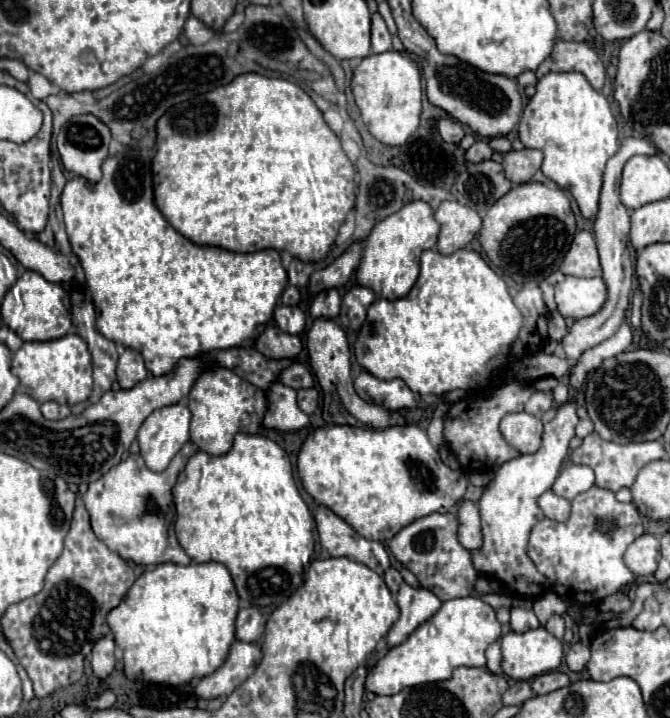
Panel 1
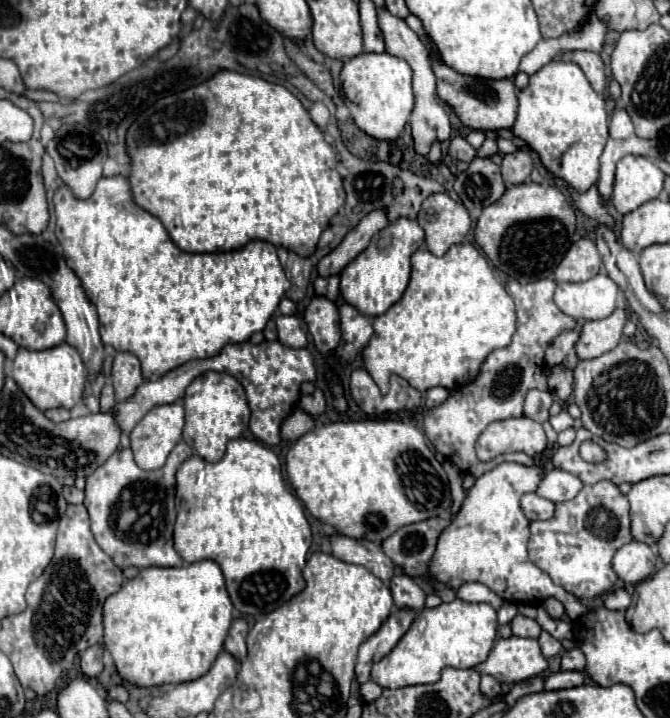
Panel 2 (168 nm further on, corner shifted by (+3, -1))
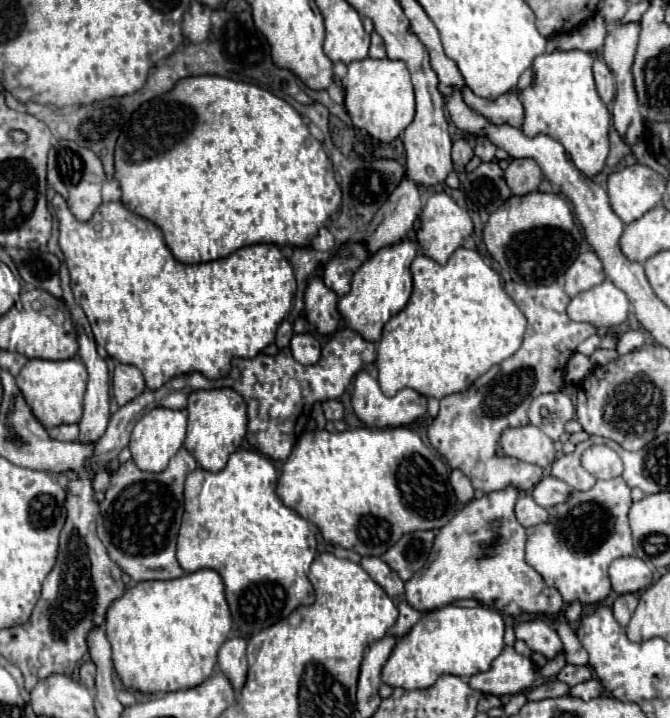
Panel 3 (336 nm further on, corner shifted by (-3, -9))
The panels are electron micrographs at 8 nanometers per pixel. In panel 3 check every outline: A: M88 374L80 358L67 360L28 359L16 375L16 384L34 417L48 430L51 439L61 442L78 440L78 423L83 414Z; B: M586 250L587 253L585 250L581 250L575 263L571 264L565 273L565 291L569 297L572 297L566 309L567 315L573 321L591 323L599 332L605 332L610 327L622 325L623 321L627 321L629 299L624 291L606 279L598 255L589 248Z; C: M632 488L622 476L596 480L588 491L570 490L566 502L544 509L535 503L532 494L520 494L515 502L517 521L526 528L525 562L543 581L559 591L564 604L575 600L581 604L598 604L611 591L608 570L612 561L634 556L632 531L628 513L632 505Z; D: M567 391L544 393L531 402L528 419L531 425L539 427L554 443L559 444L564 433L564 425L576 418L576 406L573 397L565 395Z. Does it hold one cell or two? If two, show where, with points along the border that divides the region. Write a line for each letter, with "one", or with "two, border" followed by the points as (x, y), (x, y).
A: two, border (77, 424), (60, 423), (48, 430)
B: two, border (605, 277), (601, 282), (579, 292), (572, 298)
C: two, border (547, 509), (548, 517), (544, 522), (539, 522), (526, 528)
D: one

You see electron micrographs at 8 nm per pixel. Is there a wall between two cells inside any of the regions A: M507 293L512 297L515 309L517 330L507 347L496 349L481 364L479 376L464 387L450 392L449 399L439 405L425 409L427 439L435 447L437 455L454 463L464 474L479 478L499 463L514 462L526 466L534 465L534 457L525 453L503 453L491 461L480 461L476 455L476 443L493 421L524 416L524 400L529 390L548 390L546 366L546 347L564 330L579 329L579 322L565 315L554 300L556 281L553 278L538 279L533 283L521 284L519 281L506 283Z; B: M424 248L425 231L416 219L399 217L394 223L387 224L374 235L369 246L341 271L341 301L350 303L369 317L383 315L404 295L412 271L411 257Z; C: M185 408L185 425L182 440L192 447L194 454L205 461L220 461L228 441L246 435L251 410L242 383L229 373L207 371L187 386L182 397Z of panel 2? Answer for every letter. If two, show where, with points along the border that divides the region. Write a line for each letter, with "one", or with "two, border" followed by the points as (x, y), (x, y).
A: one
B: one
C: one

